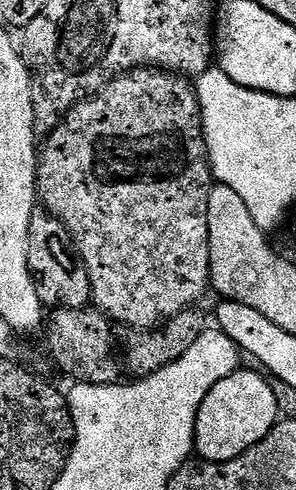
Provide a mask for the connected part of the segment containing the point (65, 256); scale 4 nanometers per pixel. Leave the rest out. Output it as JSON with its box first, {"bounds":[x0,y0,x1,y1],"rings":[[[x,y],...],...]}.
{"bounds":[28,211,91,309],"rings":[[[37,211],[30,219],[28,262],[44,306],[52,309],[83,309],[91,302],[90,279],[72,244],[72,237],[66,226],[47,211]]]}

